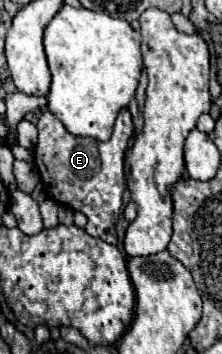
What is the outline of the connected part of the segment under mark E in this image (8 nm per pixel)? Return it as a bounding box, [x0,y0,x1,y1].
[35,109,133,237]

